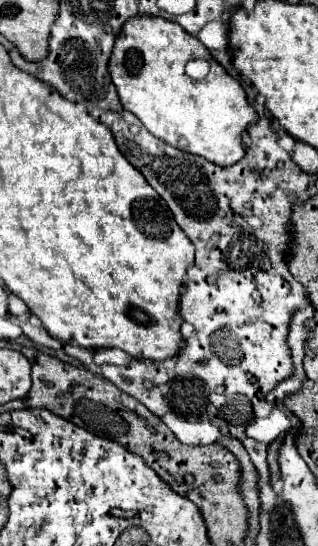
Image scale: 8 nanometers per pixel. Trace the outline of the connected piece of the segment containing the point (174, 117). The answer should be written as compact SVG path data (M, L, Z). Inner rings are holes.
M134 16L116 36L114 50L108 62L108 72L118 90L124 110L136 114L148 132L156 134L160 140L176 146L178 150L200 154L218 166L230 166L244 156L242 132L258 120L256 110L248 104L242 86L212 58L208 48L176 22L168 22L160 16ZM204 58L210 62L210 72L204 80L192 80L186 76L184 66L188 60Z

